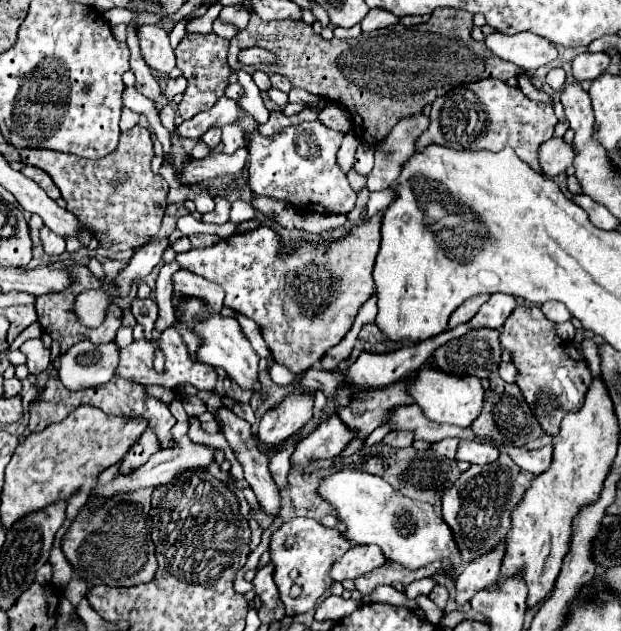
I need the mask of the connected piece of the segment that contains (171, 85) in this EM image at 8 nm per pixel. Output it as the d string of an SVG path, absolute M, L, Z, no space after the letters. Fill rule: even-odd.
M185 77L169 79L169 81L167 81L167 91L165 91L167 99L171 99L171 97L173 97L173 95L177 95L177 93L183 93L183 91L185 91L185 87L187 87L187 79L185 79Z

